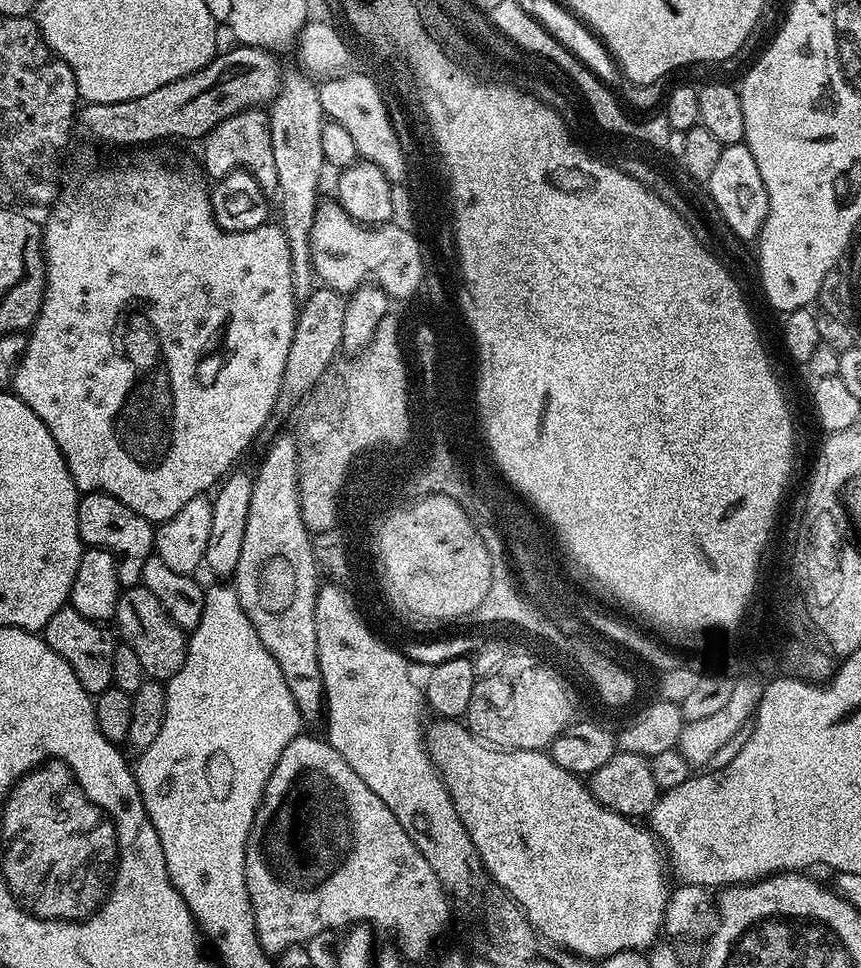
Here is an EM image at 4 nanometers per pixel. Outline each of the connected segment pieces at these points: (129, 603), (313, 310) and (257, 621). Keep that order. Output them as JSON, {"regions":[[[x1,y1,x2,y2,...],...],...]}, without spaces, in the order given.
{"regions":[[[143,586,123,589,118,598,115,624,119,639,128,644,134,654,138,654,138,662,142,662,145,677,166,682,171,676,178,674,178,670,182,670,188,649,186,633,173,622,170,614,166,614,162,602,158,602,158,598,150,594,150,590]],[[316,286,302,305,299,307,294,326,294,338,290,342,290,354,286,354,286,370,282,378,282,386,278,394,276,412,288,416,292,407,311,390,325,379,324,371,332,364,336,352,341,351,342,322,346,318,348,301,345,293]],[[291,433,280,434,271,442,253,479,245,537,232,582,243,612,278,662,305,723,321,719,324,709,316,624,320,568,311,537,301,518,296,439]]]}

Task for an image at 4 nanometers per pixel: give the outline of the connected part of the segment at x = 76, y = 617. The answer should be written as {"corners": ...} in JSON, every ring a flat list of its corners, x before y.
{"corners":[[65,606,58,610,58,614,54,614,54,618,50,618,50,622,46,622,42,633,50,650,54,650,54,654,62,654,62,658,70,662,70,670,78,674,78,682,82,682,88,695,93,698,102,695,107,688,113,687,114,654,118,640,111,631,108,633,104,628,107,627,90,618,82,618,78,610]]}

